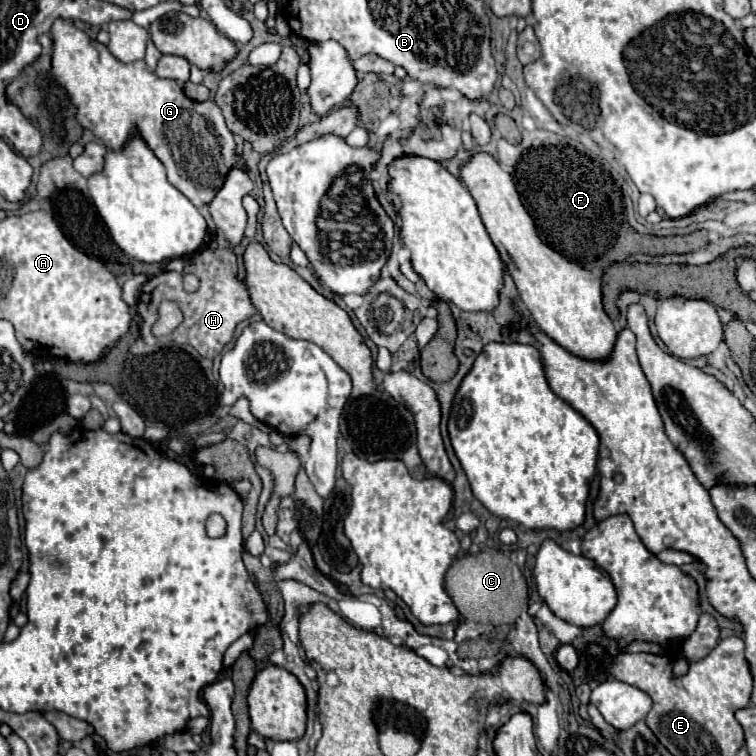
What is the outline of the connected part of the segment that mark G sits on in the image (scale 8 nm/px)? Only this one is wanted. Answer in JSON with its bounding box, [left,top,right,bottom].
[50,19,236,207]

